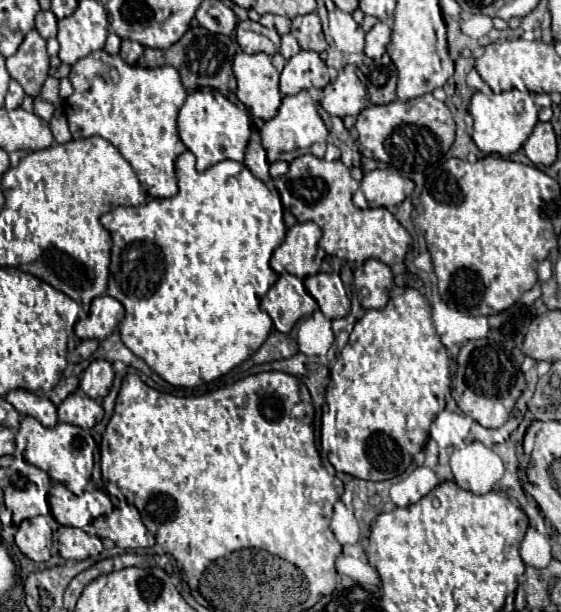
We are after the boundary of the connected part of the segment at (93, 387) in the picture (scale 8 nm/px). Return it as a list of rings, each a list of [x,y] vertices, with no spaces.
[[[94,360],[80,378],[80,390],[90,398],[100,400],[108,394],[112,380],[114,380],[112,364],[106,360]]]

